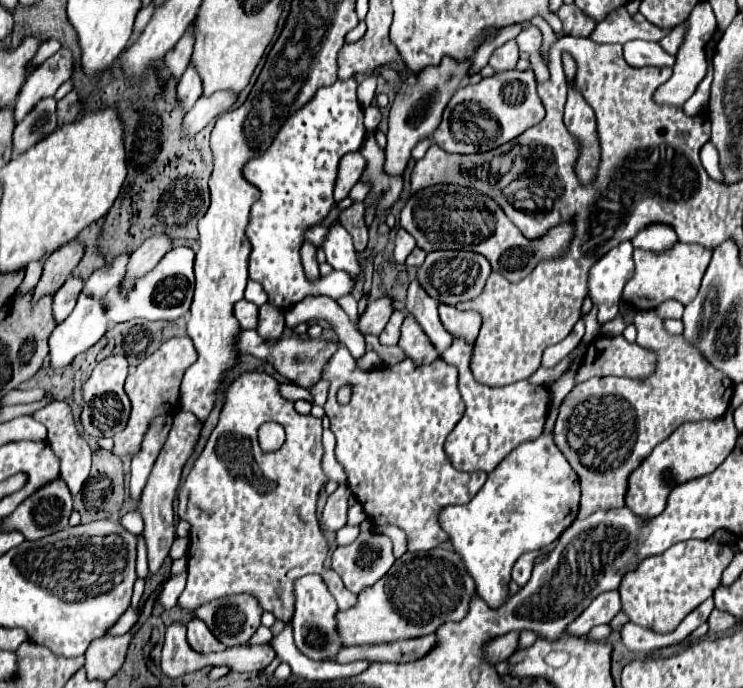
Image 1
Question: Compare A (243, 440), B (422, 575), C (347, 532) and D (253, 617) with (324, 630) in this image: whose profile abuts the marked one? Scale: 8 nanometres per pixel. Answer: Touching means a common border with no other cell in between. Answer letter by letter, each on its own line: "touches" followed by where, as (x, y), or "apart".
A: touches (325, 588)
B: touches (338, 630)
C: apart
D: apart

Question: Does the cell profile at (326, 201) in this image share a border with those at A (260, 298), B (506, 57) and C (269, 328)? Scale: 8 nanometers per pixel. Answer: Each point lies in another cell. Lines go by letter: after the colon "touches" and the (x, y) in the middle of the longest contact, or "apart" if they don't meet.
A: touches (262, 287)
B: apart
C: touches (276, 306)

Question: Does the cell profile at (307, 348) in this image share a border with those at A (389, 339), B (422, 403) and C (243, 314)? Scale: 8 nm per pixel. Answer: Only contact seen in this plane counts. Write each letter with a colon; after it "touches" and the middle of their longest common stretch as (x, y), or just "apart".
A: apart
B: touches (328, 361)
C: touches (249, 329)

